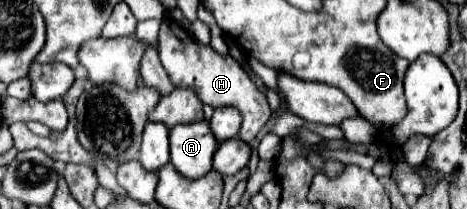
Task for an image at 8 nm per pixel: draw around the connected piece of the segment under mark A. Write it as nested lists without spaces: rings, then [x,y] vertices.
[[[207,120],[173,126],[169,132],[169,142],[171,164],[181,176],[195,180],[211,172],[211,158],[217,150],[217,140]]]

